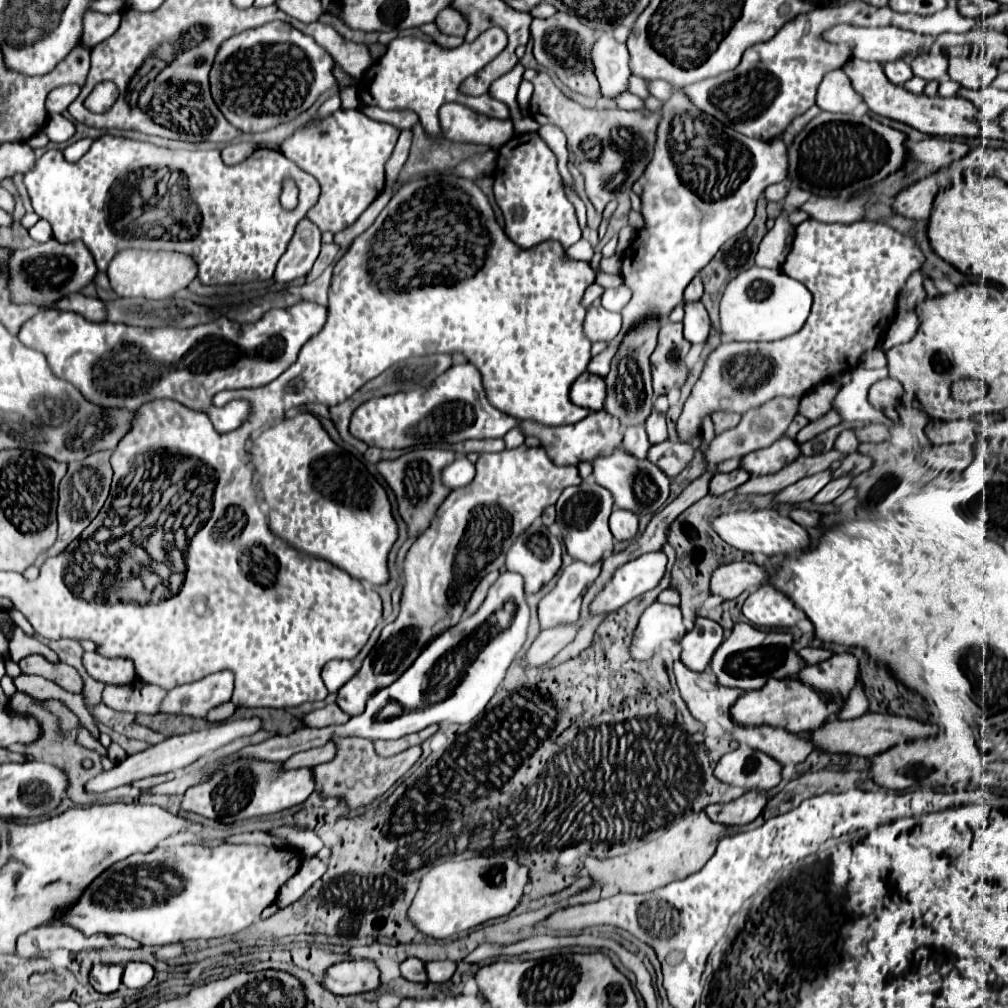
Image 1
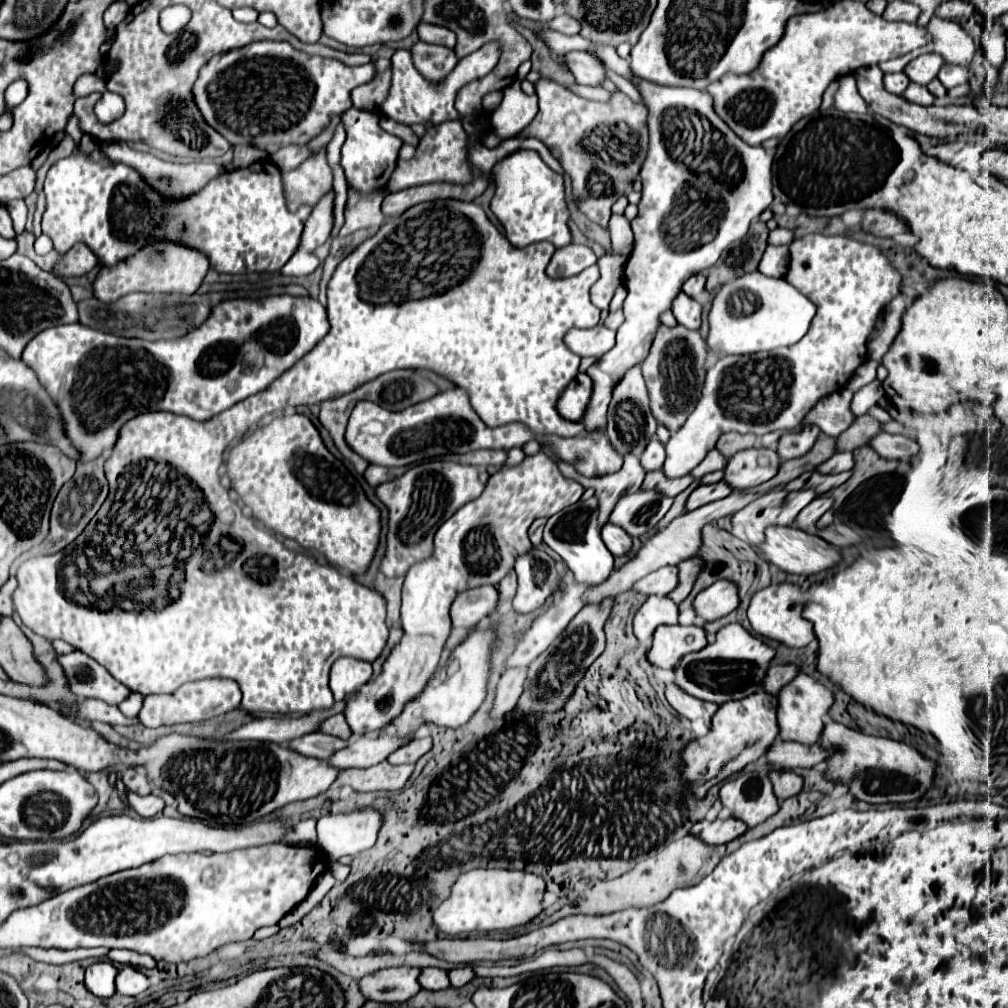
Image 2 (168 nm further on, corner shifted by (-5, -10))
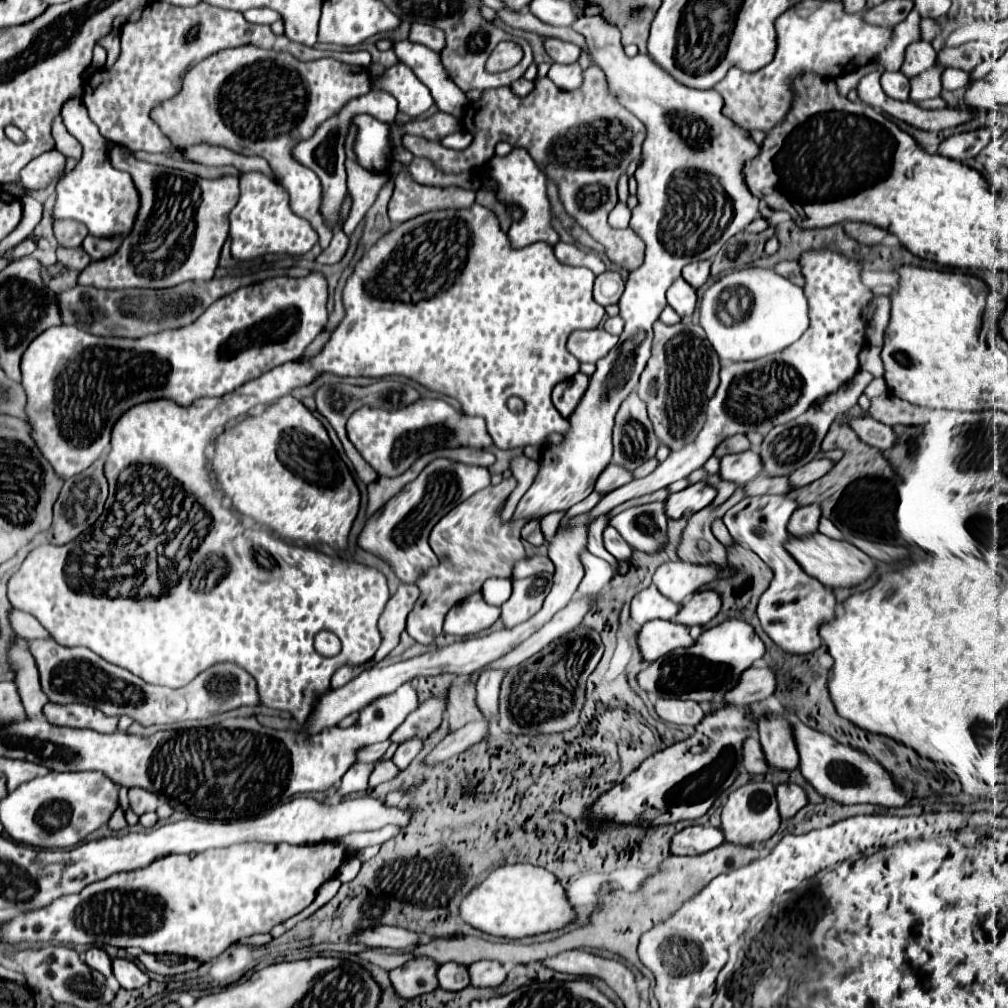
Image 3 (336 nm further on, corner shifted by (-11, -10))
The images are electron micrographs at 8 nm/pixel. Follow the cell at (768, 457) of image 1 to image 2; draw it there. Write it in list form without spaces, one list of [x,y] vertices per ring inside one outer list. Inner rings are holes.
[[[748,448],[728,460],[724,482],[734,490],[754,488],[778,474],[782,458],[770,448]]]

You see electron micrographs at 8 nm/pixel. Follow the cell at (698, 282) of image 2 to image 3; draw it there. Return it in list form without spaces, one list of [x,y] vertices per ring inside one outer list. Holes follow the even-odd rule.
[[[710,260],[692,262],[682,270],[682,278],[688,280],[688,284],[692,284],[694,288],[700,288],[708,280],[708,276],[710,276]]]

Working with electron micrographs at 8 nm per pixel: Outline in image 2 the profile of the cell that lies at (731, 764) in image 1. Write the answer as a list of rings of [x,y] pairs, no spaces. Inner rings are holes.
[[[742,772],[724,782],[720,788],[720,800],[724,808],[732,810],[732,816],[744,820],[748,828],[758,826],[780,808],[770,778],[758,772]]]

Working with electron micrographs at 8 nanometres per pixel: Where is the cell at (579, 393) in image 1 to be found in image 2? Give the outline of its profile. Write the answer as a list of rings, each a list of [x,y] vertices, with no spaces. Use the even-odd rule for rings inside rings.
[[[578,374],[578,378],[574,378],[574,382],[570,382],[570,386],[566,388],[566,394],[562,394],[562,398],[558,402],[558,412],[568,420],[578,422],[586,414],[590,396],[592,396],[590,376]]]

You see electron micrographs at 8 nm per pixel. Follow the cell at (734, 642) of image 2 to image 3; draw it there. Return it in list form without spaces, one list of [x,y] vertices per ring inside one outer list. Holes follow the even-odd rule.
[[[724,620],[722,624],[704,630],[696,642],[688,648],[670,650],[666,656],[648,664],[648,668],[640,670],[636,680],[642,690],[648,692],[650,700],[660,696],[664,698],[680,698],[694,702],[724,702],[724,694],[728,688],[736,686],[740,674],[752,666],[754,660],[762,658],[764,644],[756,636],[754,628],[744,620]]]

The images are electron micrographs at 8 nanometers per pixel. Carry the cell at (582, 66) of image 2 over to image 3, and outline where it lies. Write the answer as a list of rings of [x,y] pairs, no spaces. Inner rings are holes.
[[[546,38],[544,40],[544,50],[558,64],[572,64],[580,56],[580,48],[576,44],[560,40],[560,38]]]

